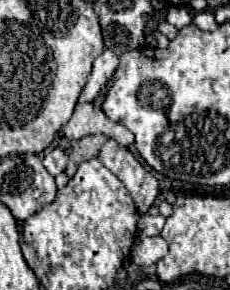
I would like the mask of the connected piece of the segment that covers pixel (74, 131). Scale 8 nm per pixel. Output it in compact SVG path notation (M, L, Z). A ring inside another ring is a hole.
M77 103L69 122L62 128L68 139L79 140L86 135L103 134L116 139L120 145L130 147L134 143L132 131L124 125L108 119L102 109L92 103Z

